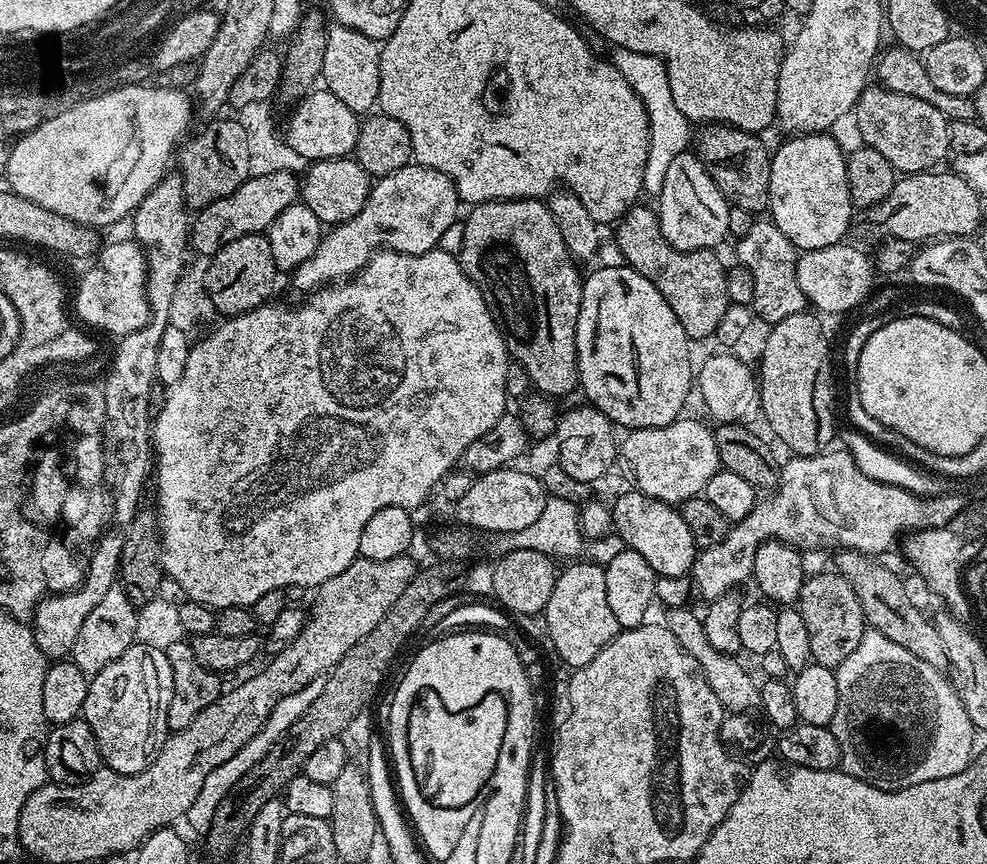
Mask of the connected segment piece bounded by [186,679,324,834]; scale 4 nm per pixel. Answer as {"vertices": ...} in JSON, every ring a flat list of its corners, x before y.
{"vertices":[[323,679,311,680,302,690,298,690,289,696,284,696,278,701,272,713,269,714,268,721,264,723,264,731,260,733,259,737,246,742,246,746,242,746,242,750,238,750,238,754,234,754,234,758,230,758,230,762,222,762,222,766,215,768,206,778,206,782,202,782,202,790,198,790,198,798,190,805,186,824,189,824,199,834,205,834,210,830,214,812,218,809,218,804,222,802,220,796,225,795,226,790,235,789,249,775,249,772,255,767,257,762,271,750,273,744,280,740,285,732,290,730,292,724,302,718,303,712,322,694,323,684]]}

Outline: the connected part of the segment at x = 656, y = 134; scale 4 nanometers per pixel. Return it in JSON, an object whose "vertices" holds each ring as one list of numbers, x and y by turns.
{"vertices":[[616,48,613,53,613,56,610,56,611,63,616,65,622,78,630,82,630,86,646,106,650,126,650,150,644,171,644,192,658,194,662,190,662,182,666,182,666,169,669,168,670,162,674,162,678,154,689,151,694,132,691,132,693,129,682,110,674,106,674,94,670,94,670,78,666,78,666,66,657,56,638,54,625,48]]}

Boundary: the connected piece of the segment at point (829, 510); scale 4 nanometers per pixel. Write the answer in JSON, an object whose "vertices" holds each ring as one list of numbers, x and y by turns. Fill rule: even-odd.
{"vertices":[[825,450,819,456,793,455,778,472,774,491,765,498,757,499,756,505,746,518,735,521,729,527,726,538,718,542,718,546,699,549,696,561,692,563,690,584,704,602,716,600,719,596,729,595,745,579,752,574,754,554,758,554,758,546,768,540,780,540,794,548,832,548,839,550,849,548,855,552,865,552,867,556,879,557,892,543,899,541,909,532,918,532,921,528,937,528,943,524,953,523,965,511,965,497,939,496,938,498,922,498,902,490,898,486,890,486,862,474,849,452,843,450]]}

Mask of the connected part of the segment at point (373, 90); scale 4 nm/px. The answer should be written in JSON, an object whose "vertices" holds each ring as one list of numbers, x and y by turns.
{"vertices":[[332,22,326,28,326,54,322,54,322,84,327,91,350,106,357,114,368,114,377,107,380,98,380,49,375,40,350,30,350,26]]}

